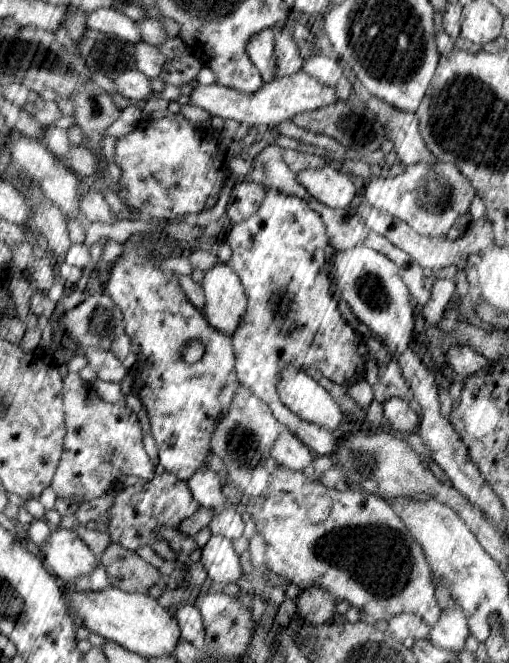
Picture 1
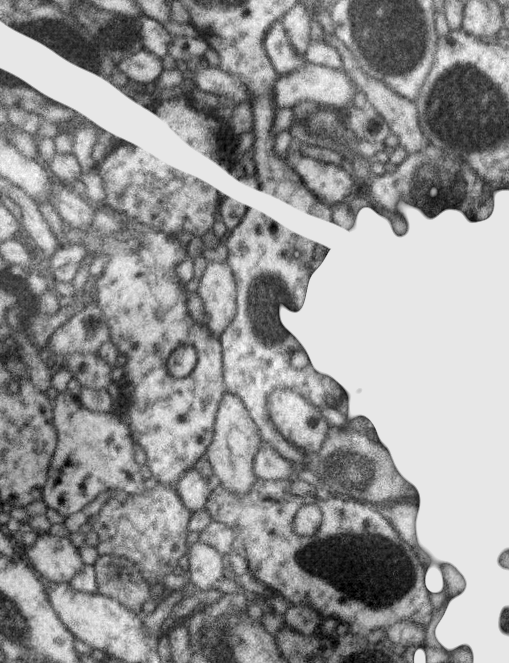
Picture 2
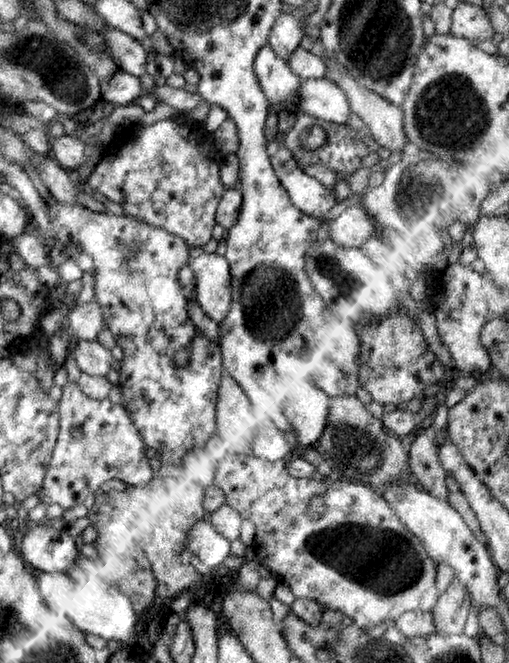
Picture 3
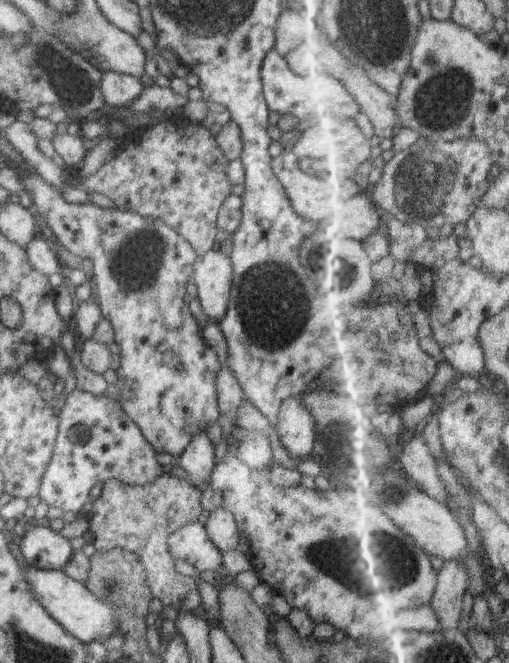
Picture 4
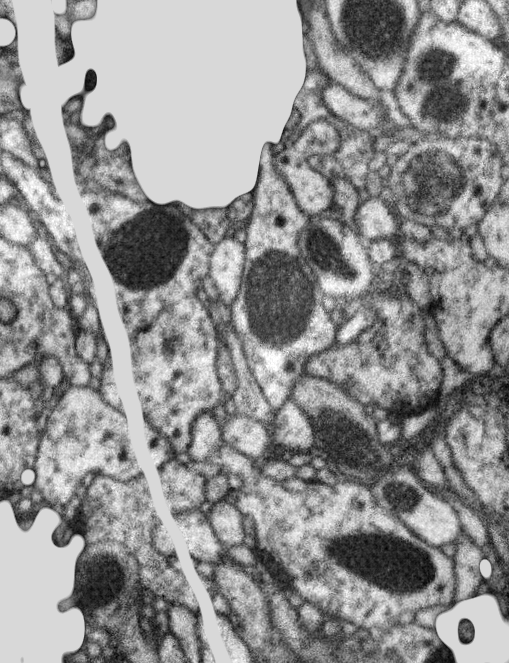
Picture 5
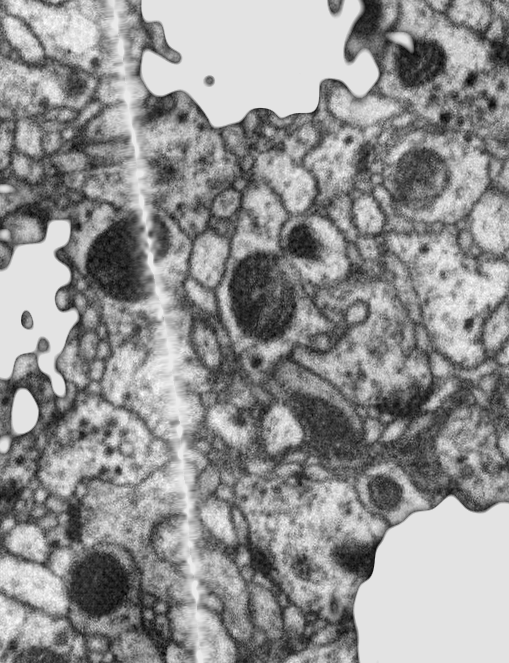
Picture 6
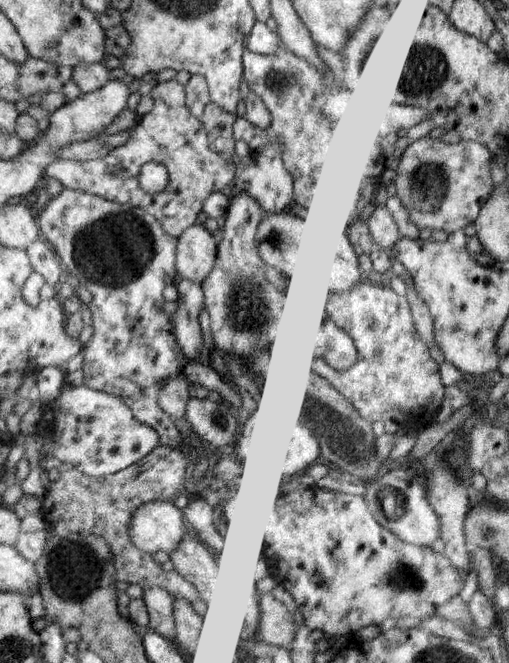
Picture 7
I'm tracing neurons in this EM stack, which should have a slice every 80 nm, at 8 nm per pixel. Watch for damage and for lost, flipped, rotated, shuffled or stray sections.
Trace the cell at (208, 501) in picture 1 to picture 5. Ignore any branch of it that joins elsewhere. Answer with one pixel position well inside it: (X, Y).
(205, 437)

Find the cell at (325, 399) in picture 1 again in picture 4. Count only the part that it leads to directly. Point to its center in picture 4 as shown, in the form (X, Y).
(295, 428)

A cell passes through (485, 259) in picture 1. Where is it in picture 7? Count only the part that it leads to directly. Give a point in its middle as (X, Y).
(500, 229)

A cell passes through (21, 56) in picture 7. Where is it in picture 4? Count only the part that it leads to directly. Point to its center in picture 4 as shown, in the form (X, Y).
(11, 20)

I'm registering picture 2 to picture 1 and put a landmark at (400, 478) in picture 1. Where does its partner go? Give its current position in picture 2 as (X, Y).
(394, 487)

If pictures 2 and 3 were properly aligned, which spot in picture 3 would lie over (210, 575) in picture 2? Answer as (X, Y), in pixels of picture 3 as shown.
(222, 560)

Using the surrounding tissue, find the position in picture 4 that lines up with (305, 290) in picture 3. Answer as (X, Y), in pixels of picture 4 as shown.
(311, 291)

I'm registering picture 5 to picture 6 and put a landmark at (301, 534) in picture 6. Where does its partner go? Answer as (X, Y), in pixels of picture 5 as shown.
(313, 538)

